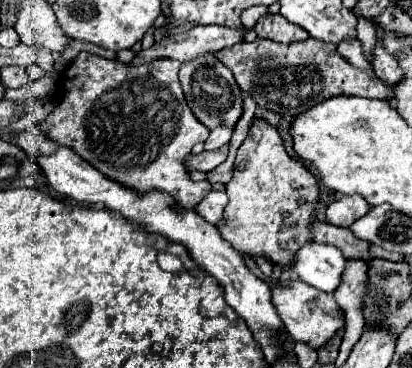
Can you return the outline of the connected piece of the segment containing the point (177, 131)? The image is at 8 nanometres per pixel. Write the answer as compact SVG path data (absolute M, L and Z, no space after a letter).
M81 52L73 64L69 64L59 82L59 98L53 102L51 114L39 122L39 128L57 144L69 146L83 160L97 166L99 172L111 180L125 182L137 192L163 190L169 192L181 206L197 206L201 198L211 190L209 182L193 182L189 172L183 168L183 158L191 152L197 142L205 142L209 130L193 116L191 108L185 102L177 72L177 60L157 58L141 66L123 64L119 60L107 60L97 54Z

